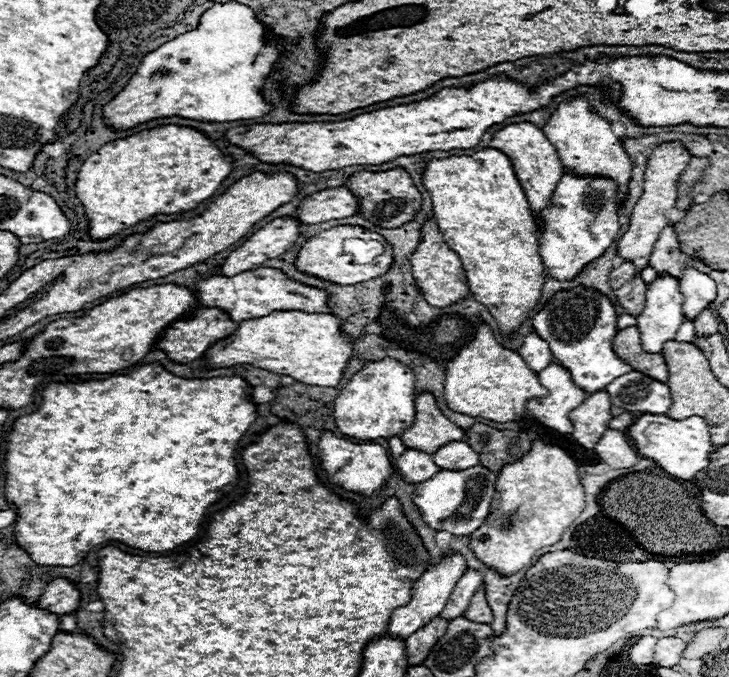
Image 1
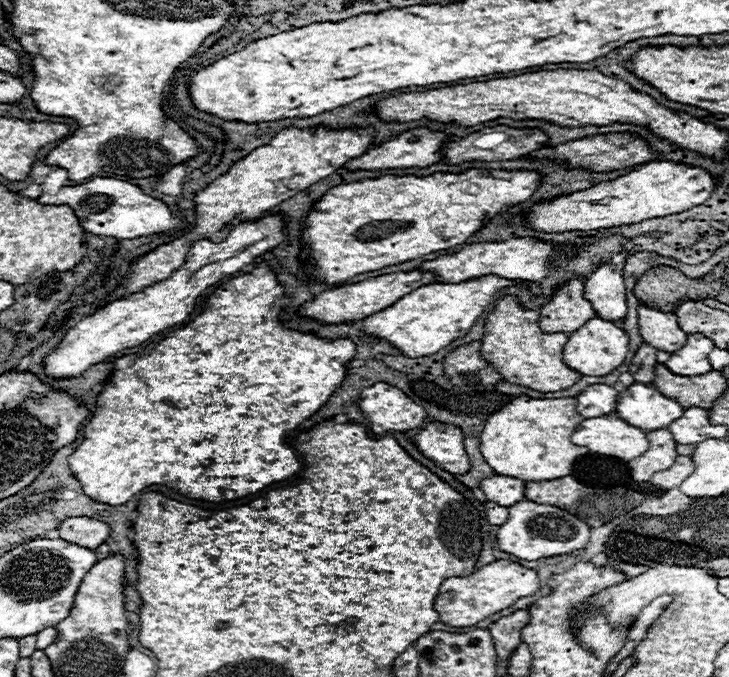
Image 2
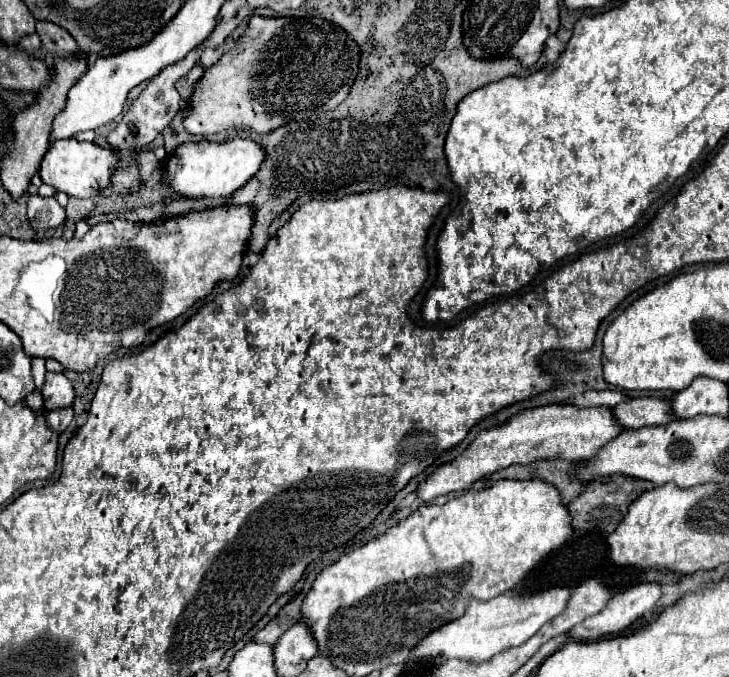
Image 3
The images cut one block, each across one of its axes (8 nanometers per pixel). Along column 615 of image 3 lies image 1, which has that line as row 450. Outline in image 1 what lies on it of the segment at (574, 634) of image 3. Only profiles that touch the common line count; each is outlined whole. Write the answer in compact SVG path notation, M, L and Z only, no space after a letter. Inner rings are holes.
M612 428L604 432L594 450L602 458L602 462L606 462L612 468L632 468L640 460L628 442L628 436Z

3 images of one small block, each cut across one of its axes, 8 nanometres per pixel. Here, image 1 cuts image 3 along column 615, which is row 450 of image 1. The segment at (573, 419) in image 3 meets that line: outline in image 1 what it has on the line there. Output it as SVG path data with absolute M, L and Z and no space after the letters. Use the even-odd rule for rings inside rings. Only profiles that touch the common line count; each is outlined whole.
M422 392L416 396L416 424L400 438L406 448L434 454L448 442L466 440L466 432L440 412L432 394Z

